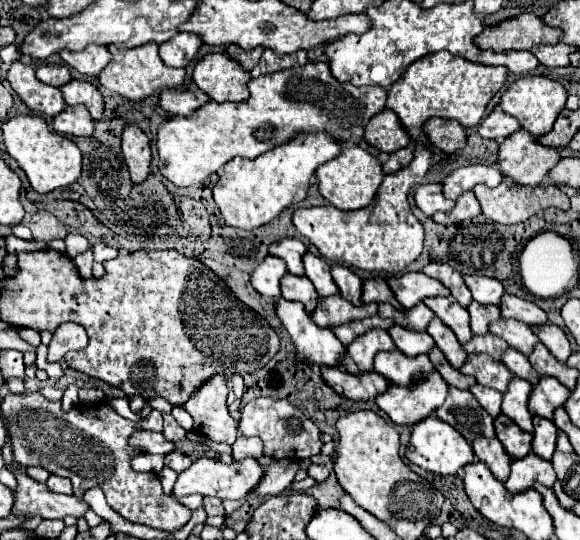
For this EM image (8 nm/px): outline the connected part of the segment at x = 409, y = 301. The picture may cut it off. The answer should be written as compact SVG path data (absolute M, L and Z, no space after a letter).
M424 273L394 275L394 277L388 277L388 285L394 291L396 299L404 305L404 309L414 307L428 297L448 297L450 295L448 289L440 281Z

